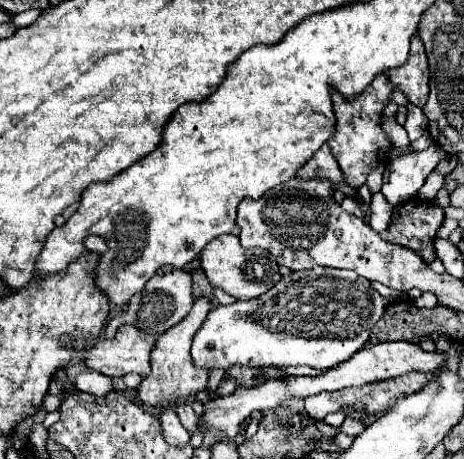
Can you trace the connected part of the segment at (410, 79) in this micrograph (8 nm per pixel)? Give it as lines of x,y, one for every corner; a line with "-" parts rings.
416,35
416,37
412,37
412,43
410,43
408,61
396,69
390,69
388,81
392,81
392,85
396,89
400,89
410,103
424,107
424,103
428,99
428,77
430,77
430,73
428,73
424,43

